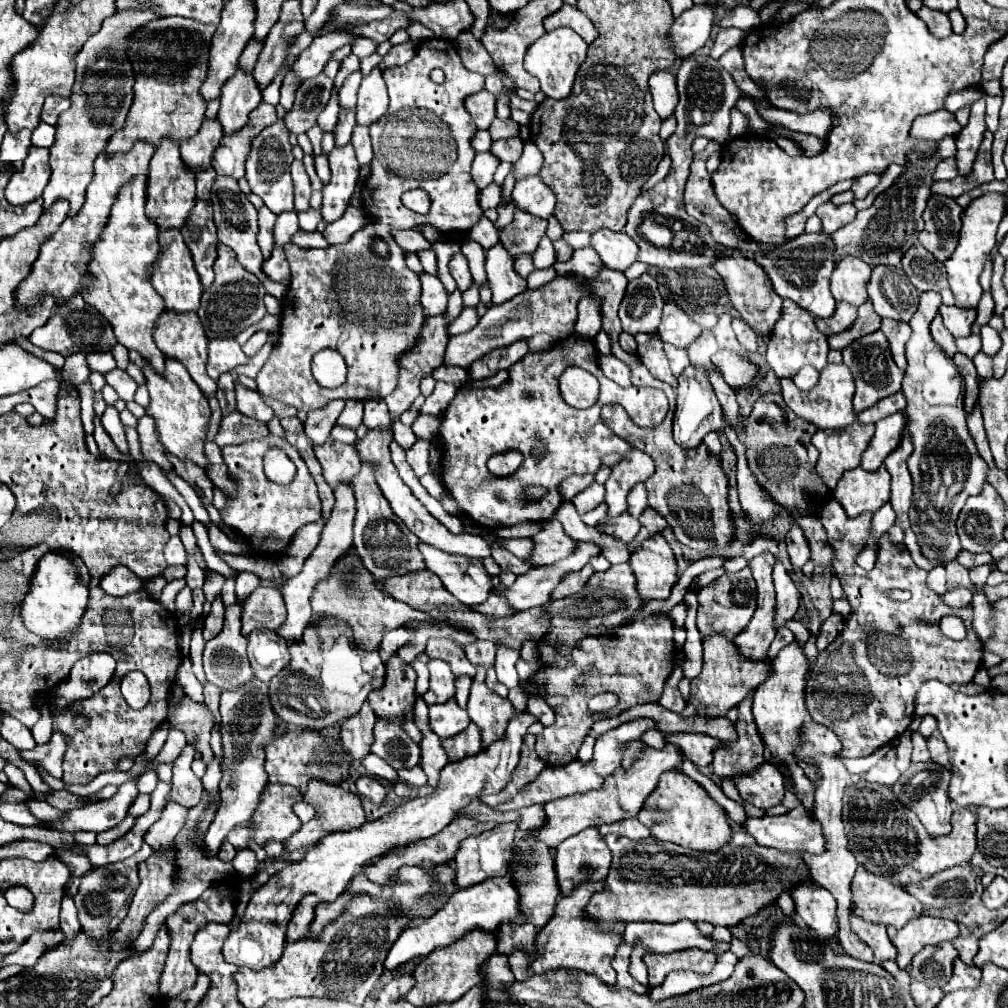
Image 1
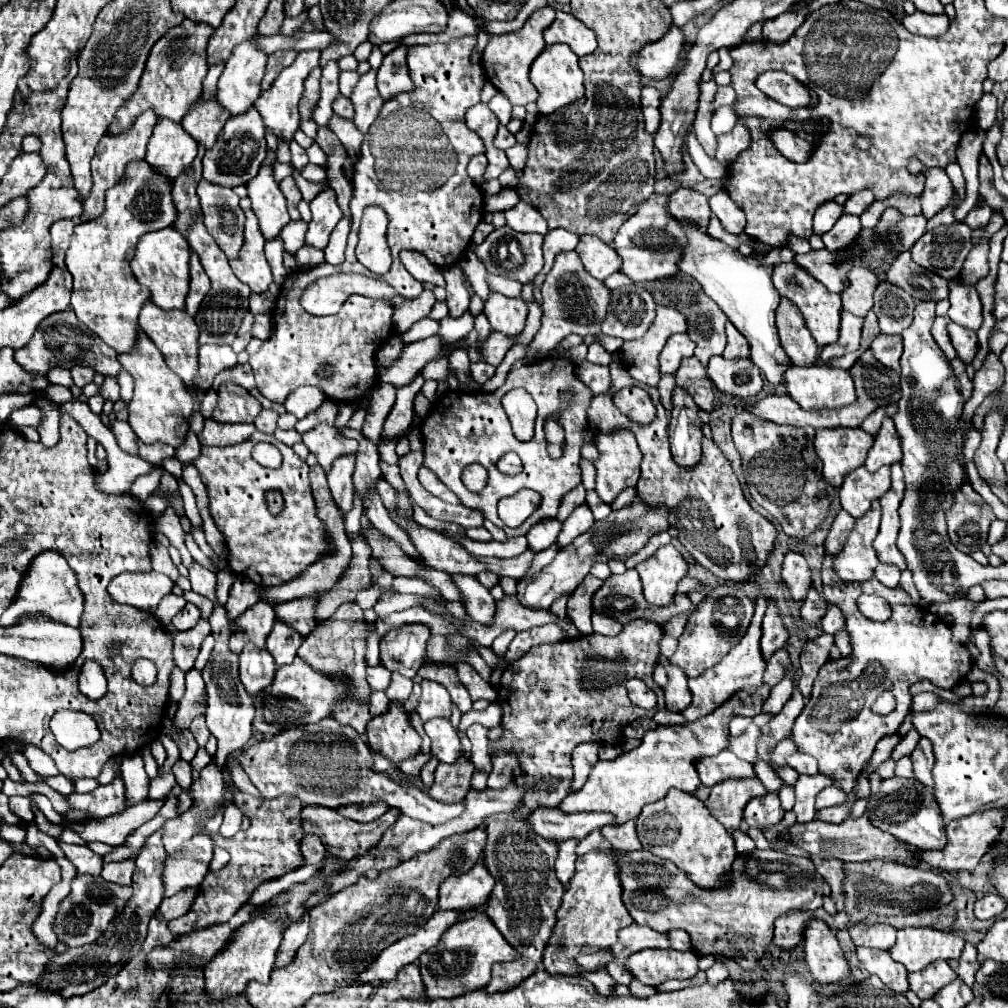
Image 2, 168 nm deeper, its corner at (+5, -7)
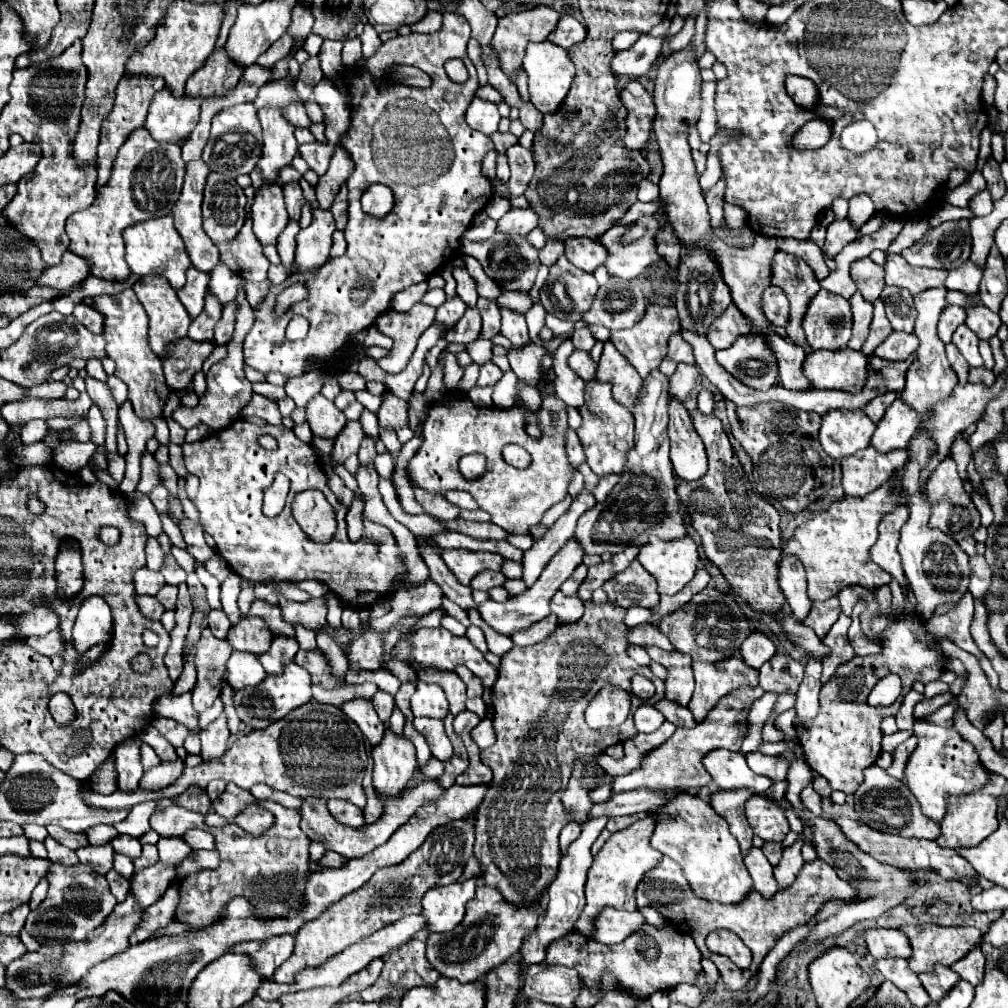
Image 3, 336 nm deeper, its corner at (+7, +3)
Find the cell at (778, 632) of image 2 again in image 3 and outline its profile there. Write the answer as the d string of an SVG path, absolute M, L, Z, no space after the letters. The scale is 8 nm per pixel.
M754 630L740 646L740 654L744 662L752 668L760 668L766 660L772 658L774 652L776 652L776 646L772 638L762 630Z

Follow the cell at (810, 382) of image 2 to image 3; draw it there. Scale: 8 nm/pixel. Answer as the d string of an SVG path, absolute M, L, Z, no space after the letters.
M814 350L804 360L804 376L814 388L860 392L866 382L868 358L862 352Z

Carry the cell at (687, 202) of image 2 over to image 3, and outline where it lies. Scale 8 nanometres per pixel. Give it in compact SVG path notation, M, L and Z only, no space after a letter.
M650 200L650 202L636 202L630 206L630 210L626 212L626 216L622 220L618 220L620 224L628 224L628 222L634 222L642 216L648 216L648 214L656 214L656 210L660 208L660 202L658 200Z

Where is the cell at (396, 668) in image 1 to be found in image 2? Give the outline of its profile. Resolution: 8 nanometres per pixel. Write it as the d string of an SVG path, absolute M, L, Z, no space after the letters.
M392 702L388 714L376 716L368 726L368 746L372 752L382 754L392 764L400 764L406 758L414 758L420 752L420 736L408 724L408 714Z

